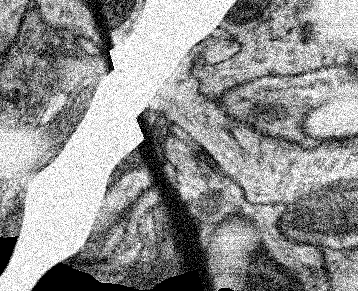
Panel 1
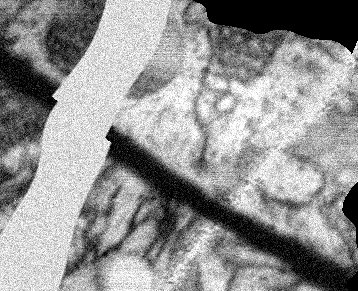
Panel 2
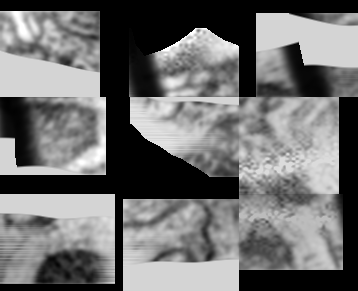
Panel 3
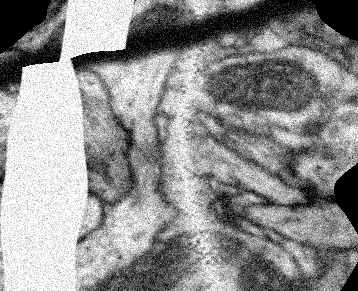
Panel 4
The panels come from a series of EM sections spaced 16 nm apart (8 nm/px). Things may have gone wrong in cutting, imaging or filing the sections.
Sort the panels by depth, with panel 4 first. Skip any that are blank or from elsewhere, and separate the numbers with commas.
4, 2, 3, 1

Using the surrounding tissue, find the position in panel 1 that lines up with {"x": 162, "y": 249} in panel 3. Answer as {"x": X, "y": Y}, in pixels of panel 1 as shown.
{"x": 233, "y": 60}

